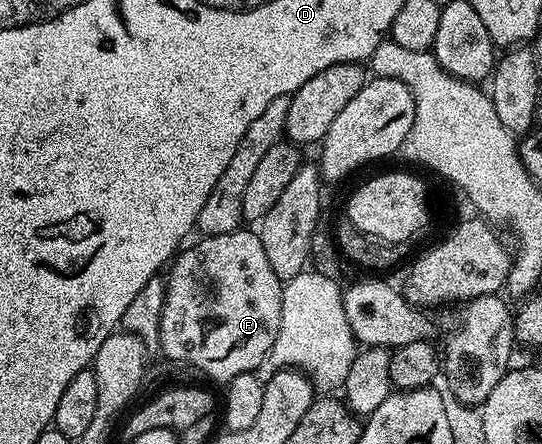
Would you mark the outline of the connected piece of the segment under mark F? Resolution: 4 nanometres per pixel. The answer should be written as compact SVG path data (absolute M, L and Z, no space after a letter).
M240 227L231 233L203 236L199 245L183 248L173 258L166 281L166 302L160 319L158 349L170 361L183 361L203 369L214 381L225 383L236 379L236 375L253 373L261 367L280 331L282 314L283 282L268 264L264 255L264 243L260 243L257 232Z

